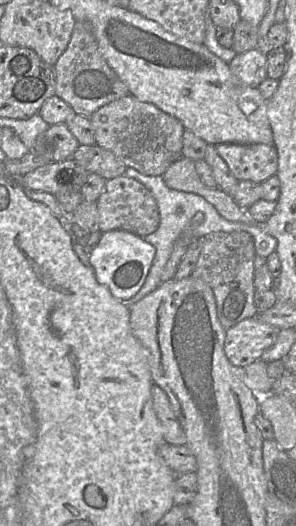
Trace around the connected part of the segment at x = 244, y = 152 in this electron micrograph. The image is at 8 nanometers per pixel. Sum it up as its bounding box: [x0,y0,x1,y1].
[216,143,278,184]

